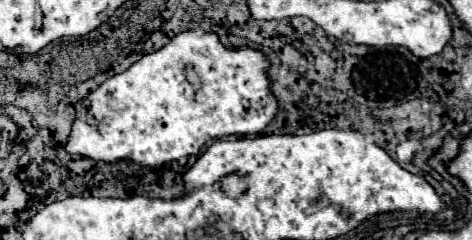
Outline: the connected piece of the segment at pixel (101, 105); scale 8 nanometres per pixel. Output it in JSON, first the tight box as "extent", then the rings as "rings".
{"extent":[64,31,278,167],"rings":[[[208,31],[178,33],[170,39],[168,45],[150,55],[144,55],[124,73],[110,77],[74,105],[76,119],[64,149],[70,155],[82,155],[94,161],[114,163],[120,159],[130,159],[140,165],[154,167],[196,155],[204,143],[214,139],[228,135],[258,135],[270,125],[278,111],[278,101],[272,95],[268,67],[268,57],[258,49],[250,49],[248,45],[226,47],[216,33]]]}

